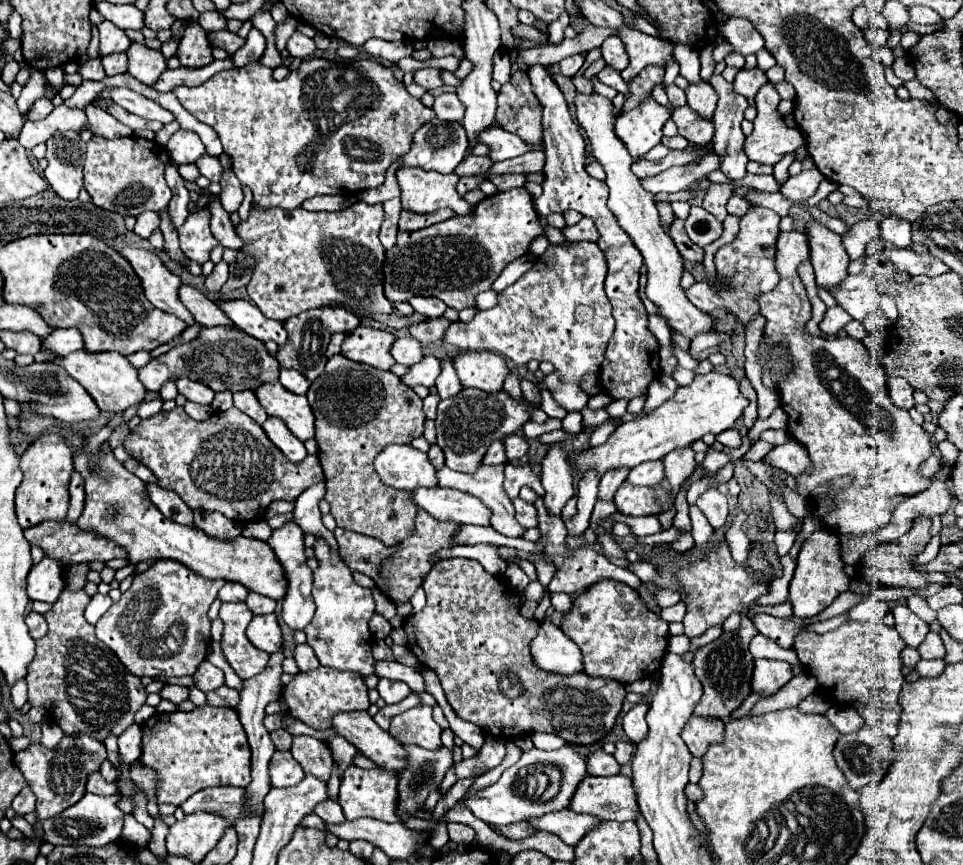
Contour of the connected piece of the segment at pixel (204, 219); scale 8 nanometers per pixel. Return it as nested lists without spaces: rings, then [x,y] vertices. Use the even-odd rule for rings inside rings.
[[[203,208],[197,214],[191,214],[189,220],[179,230],[179,240],[181,240],[181,250],[191,262],[197,262],[203,266],[209,260],[211,250],[219,244],[211,230],[209,230],[209,210]]]

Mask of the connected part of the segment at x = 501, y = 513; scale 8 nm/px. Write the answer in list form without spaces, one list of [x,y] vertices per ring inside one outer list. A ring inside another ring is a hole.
[[[503,464],[501,466],[481,466],[475,474],[455,472],[451,468],[437,470],[437,480],[441,488],[457,488],[461,492],[477,496],[491,510],[491,526],[505,536],[521,536],[521,528],[515,520],[515,508],[503,490]]]

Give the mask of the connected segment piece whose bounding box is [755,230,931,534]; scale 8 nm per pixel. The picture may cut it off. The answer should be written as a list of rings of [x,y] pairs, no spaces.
[[[781,232],[777,240],[775,252],[775,270],[779,272],[779,284],[769,292],[759,292],[755,300],[759,302],[759,314],[765,318],[765,336],[771,346],[777,346],[781,340],[789,342],[789,354],[795,360],[795,372],[781,384],[781,408],[789,414],[789,434],[791,438],[799,440],[809,456],[811,456],[811,470],[807,476],[797,480],[797,492],[809,498],[811,502],[821,494],[823,482],[849,474],[855,478],[849,492],[829,492],[837,500],[837,512],[825,518],[825,524],[839,534],[867,534],[885,526],[891,518],[891,506],[887,502],[889,496],[895,494],[917,494],[927,488],[927,478],[919,472],[919,464],[931,456],[931,440],[927,432],[917,426],[907,410],[897,408],[887,394],[885,388],[885,372],[877,368],[865,350],[863,342],[849,340],[849,338],[831,338],[823,340],[817,336],[805,336],[803,326],[811,318],[811,302],[807,298],[805,284],[801,282],[797,268],[809,260],[809,242],[807,232]]]

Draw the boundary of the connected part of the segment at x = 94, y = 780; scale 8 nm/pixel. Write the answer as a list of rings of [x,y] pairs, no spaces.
[[[93,772],[93,774],[89,776],[87,784],[85,784],[85,790],[87,790],[87,792],[93,792],[93,794],[113,794],[113,792],[117,790],[117,786],[105,782],[99,772]]]

